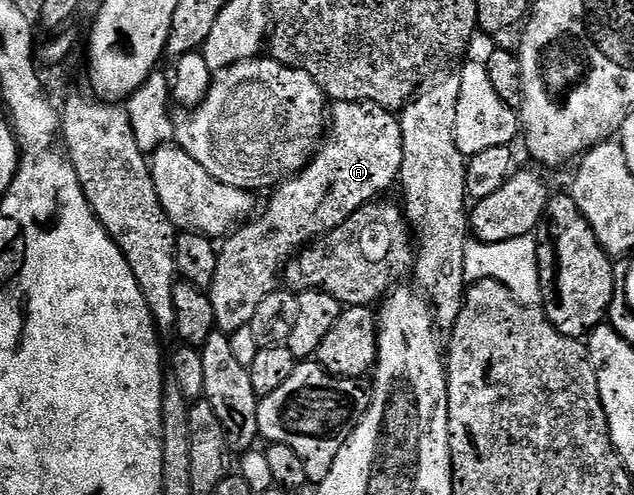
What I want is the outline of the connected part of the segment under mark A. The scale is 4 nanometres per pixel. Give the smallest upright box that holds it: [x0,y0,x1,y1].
[207,102,403,335]

